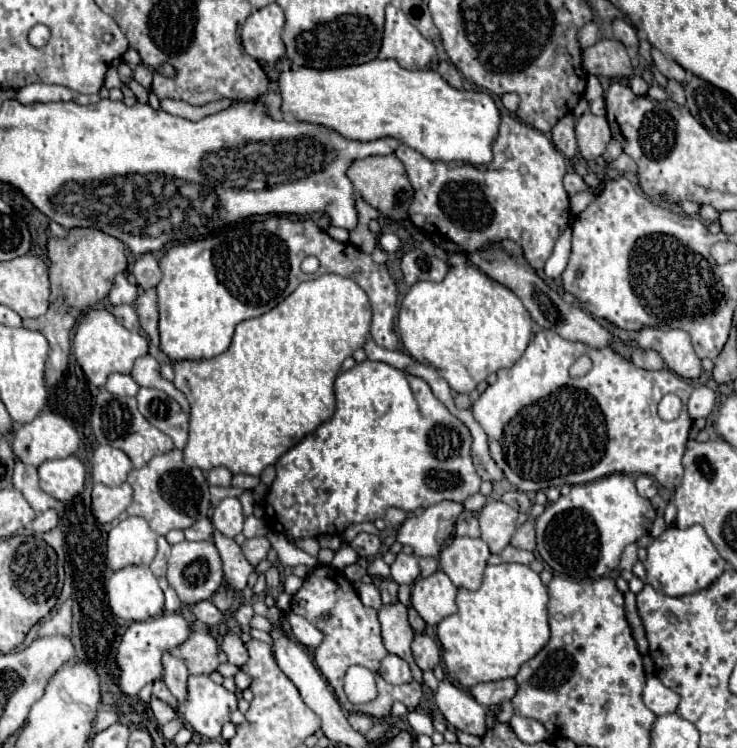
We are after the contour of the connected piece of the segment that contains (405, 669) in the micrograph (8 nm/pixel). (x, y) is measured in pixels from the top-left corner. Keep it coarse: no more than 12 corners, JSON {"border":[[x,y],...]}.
{"border":[[387,654],[379,674],[389,684],[413,682],[411,668],[395,654]]}

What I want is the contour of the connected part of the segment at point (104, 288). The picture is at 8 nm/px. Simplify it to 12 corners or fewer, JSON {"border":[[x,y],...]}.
{"border":[[95,228],[47,240],[51,304],[25,326],[61,380],[71,330],[125,272],[125,244]]}

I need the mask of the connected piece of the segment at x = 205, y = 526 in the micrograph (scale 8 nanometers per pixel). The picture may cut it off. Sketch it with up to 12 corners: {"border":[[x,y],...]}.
{"border":[[207,518],[185,528],[185,540],[211,540]]}

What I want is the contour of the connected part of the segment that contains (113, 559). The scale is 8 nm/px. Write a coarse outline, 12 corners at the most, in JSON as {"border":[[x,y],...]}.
{"border":[[143,518],[109,532],[107,566],[149,566],[157,538]]}

